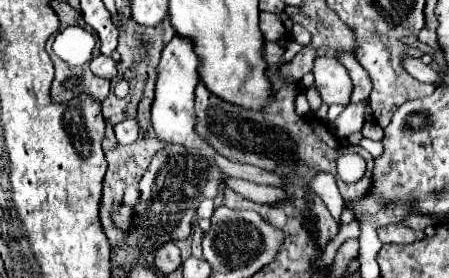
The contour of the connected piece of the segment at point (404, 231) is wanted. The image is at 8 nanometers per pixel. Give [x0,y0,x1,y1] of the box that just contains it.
[378,224,424,244]

